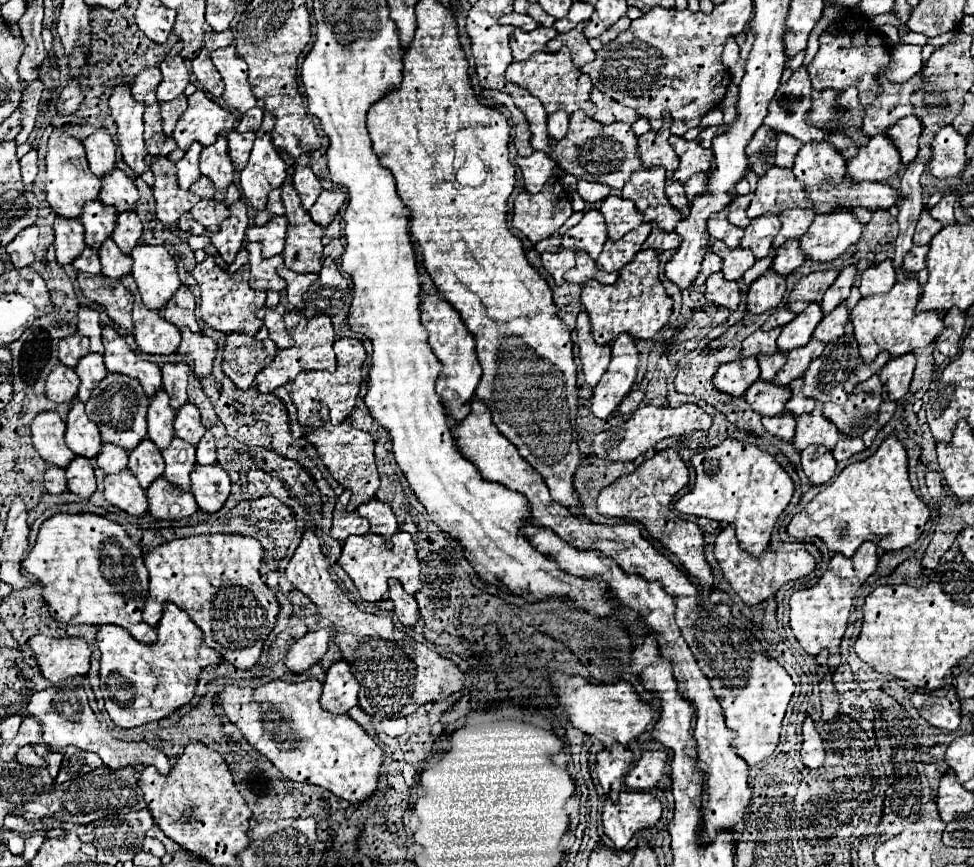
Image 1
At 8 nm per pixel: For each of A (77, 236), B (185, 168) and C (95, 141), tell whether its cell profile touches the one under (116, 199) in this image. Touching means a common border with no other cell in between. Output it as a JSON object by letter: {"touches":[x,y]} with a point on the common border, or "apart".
{"A":"apart","B":"apart","C":{"touches":[108,173]}}

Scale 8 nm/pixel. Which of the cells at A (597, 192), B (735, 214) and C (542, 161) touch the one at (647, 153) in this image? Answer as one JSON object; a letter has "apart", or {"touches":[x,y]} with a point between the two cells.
{"A":"apart","B":"apart","C":"apart"}

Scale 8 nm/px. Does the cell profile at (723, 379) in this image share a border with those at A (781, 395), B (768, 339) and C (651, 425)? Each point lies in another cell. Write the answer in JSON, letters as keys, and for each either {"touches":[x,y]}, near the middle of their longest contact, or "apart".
{"A":{"touches":[749,386]},"B":{"touches":[748,357]},"C":"apart"}

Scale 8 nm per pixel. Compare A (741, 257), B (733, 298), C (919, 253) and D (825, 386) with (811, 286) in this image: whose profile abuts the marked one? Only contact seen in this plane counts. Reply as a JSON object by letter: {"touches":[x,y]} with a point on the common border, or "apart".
{"A":"apart","B":"apart","C":"apart","D":"apart"}

